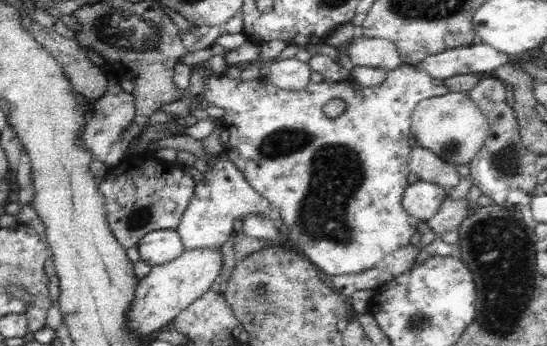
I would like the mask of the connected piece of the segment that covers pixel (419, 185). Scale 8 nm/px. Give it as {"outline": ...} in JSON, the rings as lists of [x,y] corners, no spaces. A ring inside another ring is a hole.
{"outline":[[[418,180],[404,189],[402,204],[404,210],[415,220],[427,221],[439,209],[446,195],[444,187]]]}

